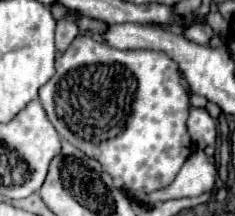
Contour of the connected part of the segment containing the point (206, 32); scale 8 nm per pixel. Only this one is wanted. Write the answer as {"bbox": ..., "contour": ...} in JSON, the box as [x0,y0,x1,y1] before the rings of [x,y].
{"bbox":[184,24,212,46],"contour":[[[192,24],[188,28],[184,28],[184,36],[196,44],[202,44],[202,46],[208,46],[210,38],[212,38],[212,28],[208,24]]]}

